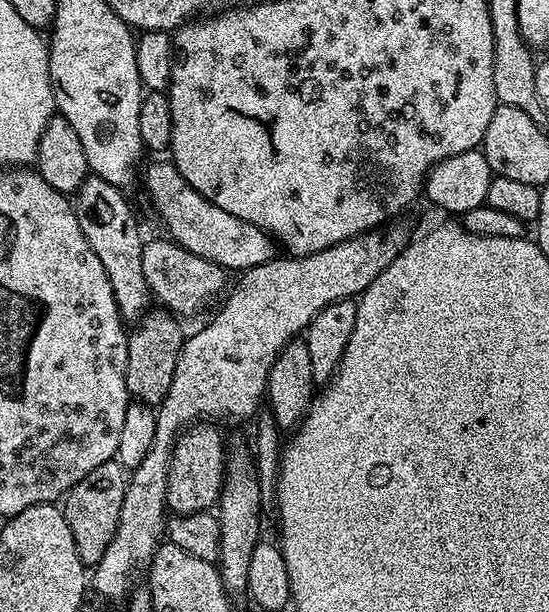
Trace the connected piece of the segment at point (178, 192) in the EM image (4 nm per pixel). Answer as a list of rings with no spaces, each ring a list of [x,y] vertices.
[[[171,160],[156,161],[146,169],[142,173],[142,185],[144,181],[148,201],[160,216],[168,232],[165,234],[186,251],[210,259],[210,263],[218,263],[226,271],[253,269],[277,256],[277,242],[266,230],[259,229],[254,223],[246,223],[246,219],[238,219],[238,215],[230,215],[230,211],[222,211],[222,207],[214,207],[210,199],[186,183]]]

